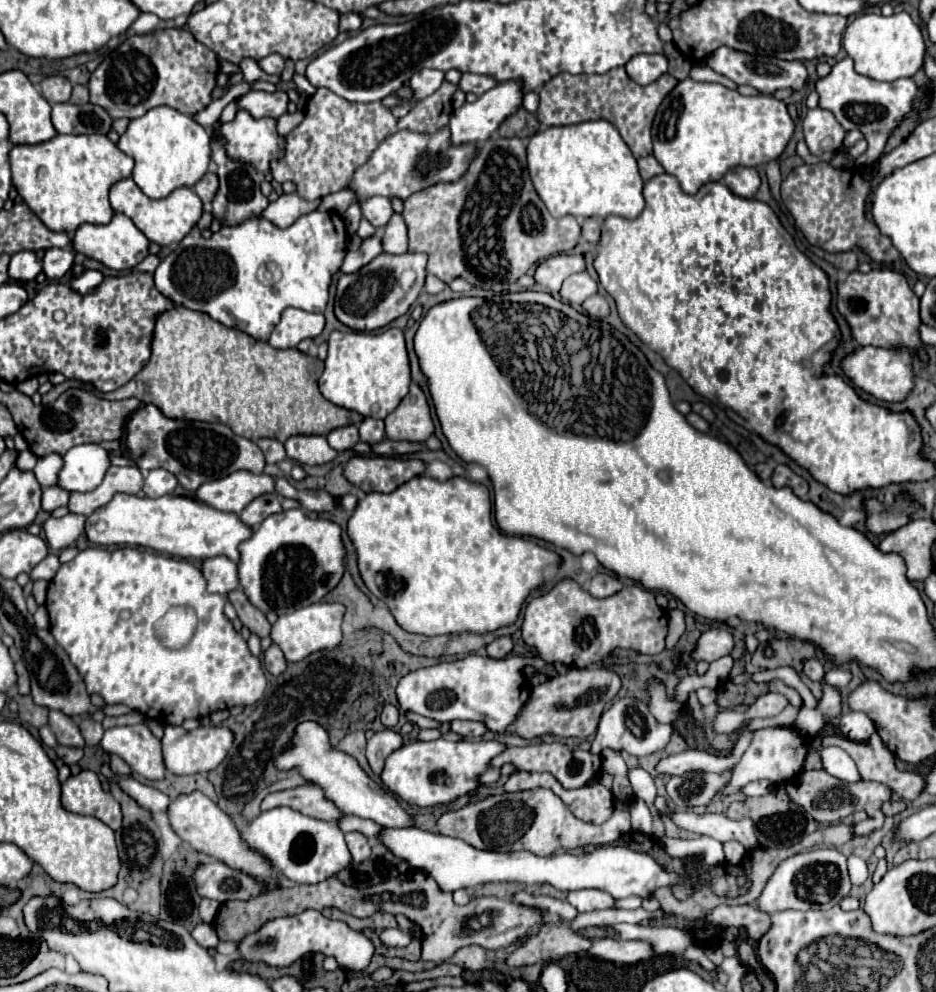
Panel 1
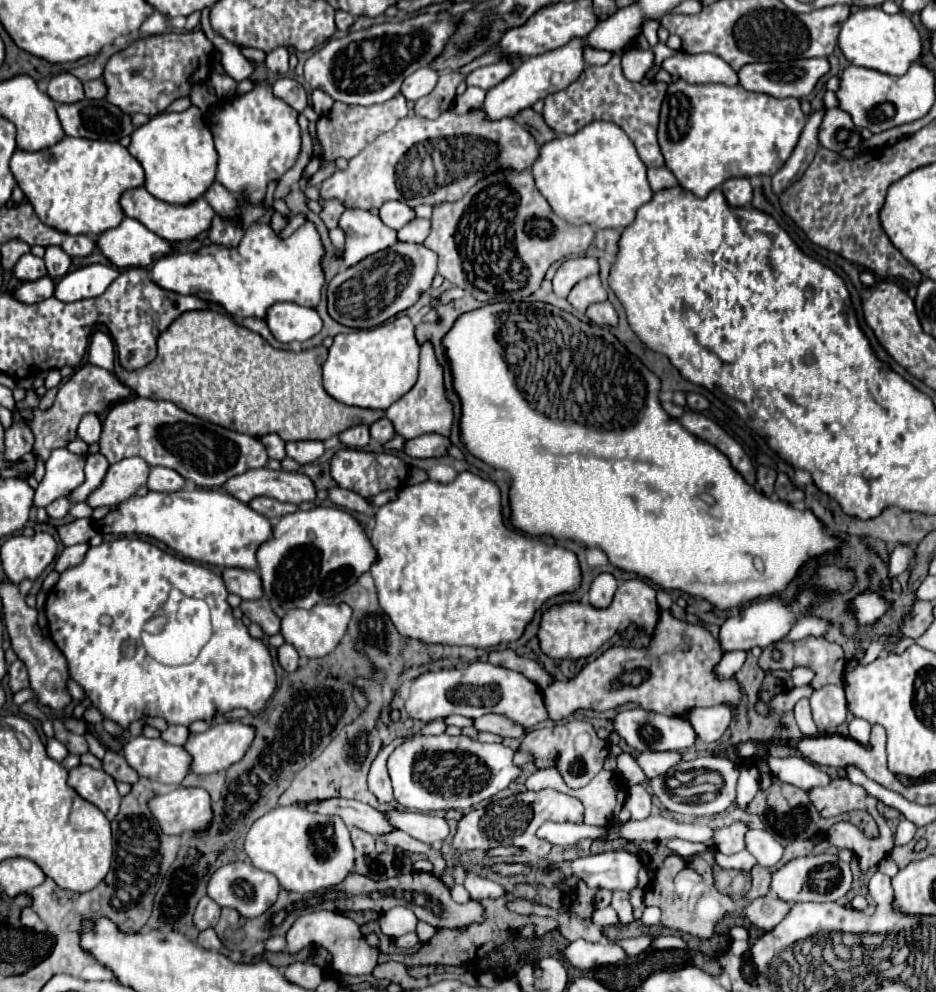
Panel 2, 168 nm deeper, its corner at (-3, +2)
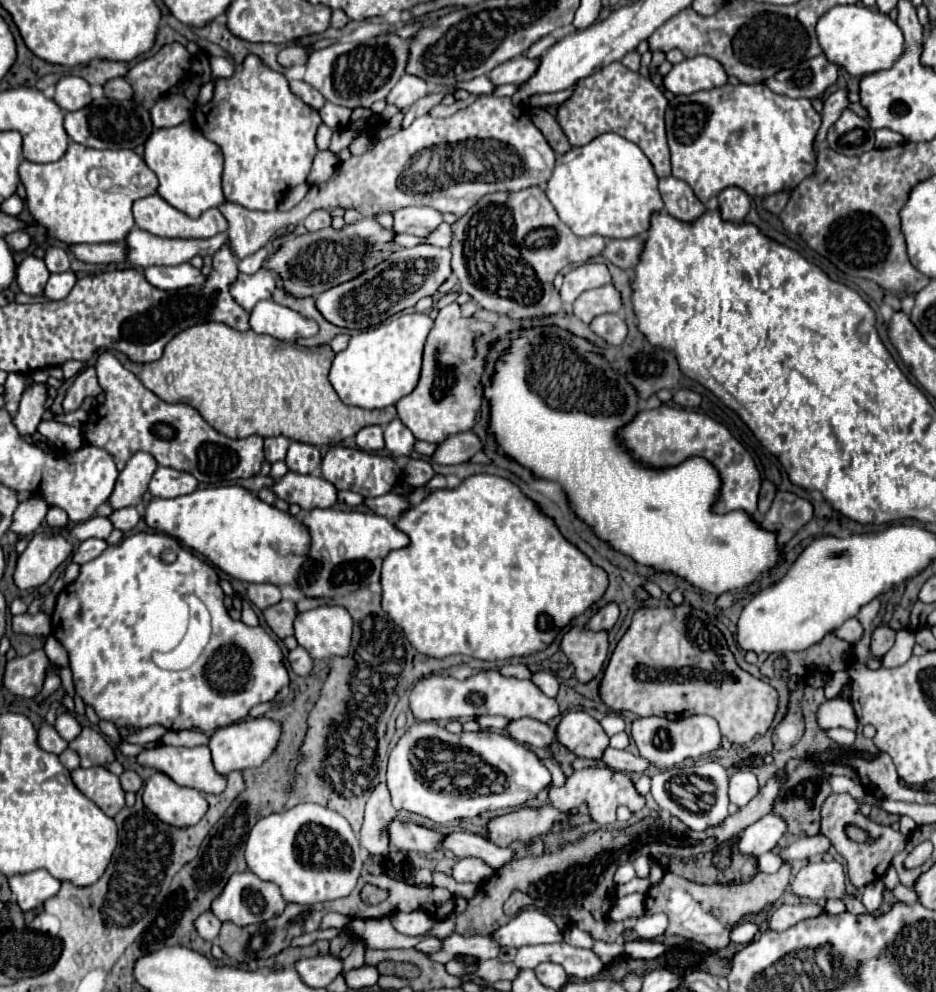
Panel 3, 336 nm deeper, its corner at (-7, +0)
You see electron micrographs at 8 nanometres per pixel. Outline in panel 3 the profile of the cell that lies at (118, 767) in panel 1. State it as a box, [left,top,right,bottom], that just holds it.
[120,770,142,792]

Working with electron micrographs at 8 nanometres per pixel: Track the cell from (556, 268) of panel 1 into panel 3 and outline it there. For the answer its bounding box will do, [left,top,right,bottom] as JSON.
[560,262,610,306]

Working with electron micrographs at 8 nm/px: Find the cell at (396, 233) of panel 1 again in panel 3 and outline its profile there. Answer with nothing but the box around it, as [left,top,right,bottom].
[426,224,452,246]

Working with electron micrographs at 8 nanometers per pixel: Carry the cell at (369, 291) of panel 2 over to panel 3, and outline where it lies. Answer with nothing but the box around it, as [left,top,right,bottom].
[318,244,450,330]

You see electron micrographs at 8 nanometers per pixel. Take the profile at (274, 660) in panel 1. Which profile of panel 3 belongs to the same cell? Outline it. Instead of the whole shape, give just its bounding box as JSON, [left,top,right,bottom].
[288,646,314,676]

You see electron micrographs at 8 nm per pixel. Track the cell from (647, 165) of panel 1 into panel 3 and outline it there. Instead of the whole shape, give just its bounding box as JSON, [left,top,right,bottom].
[658,176,706,222]

